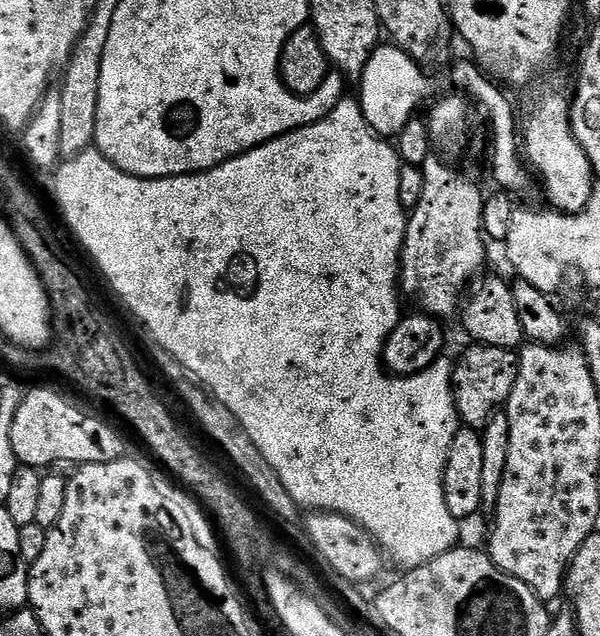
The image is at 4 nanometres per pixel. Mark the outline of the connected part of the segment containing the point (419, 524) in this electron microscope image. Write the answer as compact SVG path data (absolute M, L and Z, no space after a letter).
M345 99L338 103L338 107L334 107L334 111L330 111L330 115L318 119L318 123L310 123L306 127L276 137L265 145L259 145L234 159L223 161L218 167L208 169L204 173L187 173L181 177L135 177L129 173L123 173L114 163L106 160L100 154L99 149L93 147L87 149L85 153L79 153L76 157L67 158L55 170L54 176L56 176L56 201L60 204L61 211L64 212L65 223L72 228L73 235L84 244L85 251L96 260L97 267L104 272L104 277L112 284L113 291L128 304L129 311L148 328L149 335L153 337L151 340L155 344L161 345L174 360L180 362L181 366L203 388L207 389L217 401L221 401L236 416L238 423L242 423L246 435L250 435L250 439L254 439L254 447L258 447L258 451L262 451L266 463L270 463L270 467L274 467L274 471L278 471L278 479L282 479L282 487L286 487L286 491L290 491L290 495L295 499L296 504L308 511L341 513L342 516L348 517L351 521L358 522L389 558L392 556L398 564L404 565L400 567L409 570L434 559L438 555L442 555L447 549L453 548L459 542L456 540L460 537L462 525L454 515L450 515L450 510L444 502L444 468L450 451L450 443L454 443L454 435L458 428L456 400L452 394L452 369L450 365L447 365L447 360L444 359L435 361L433 365L426 367L426 371L418 371L409 377L395 376L384 367L384 344L402 316L402 310L400 310L402 293L398 288L400 283L400 252L404 250L404 236L408 230L409 214L402 207L402 199L398 199L398 175L400 174L401 164L397 146L391 140L380 137L371 129L365 115L363 115L359 100Z

